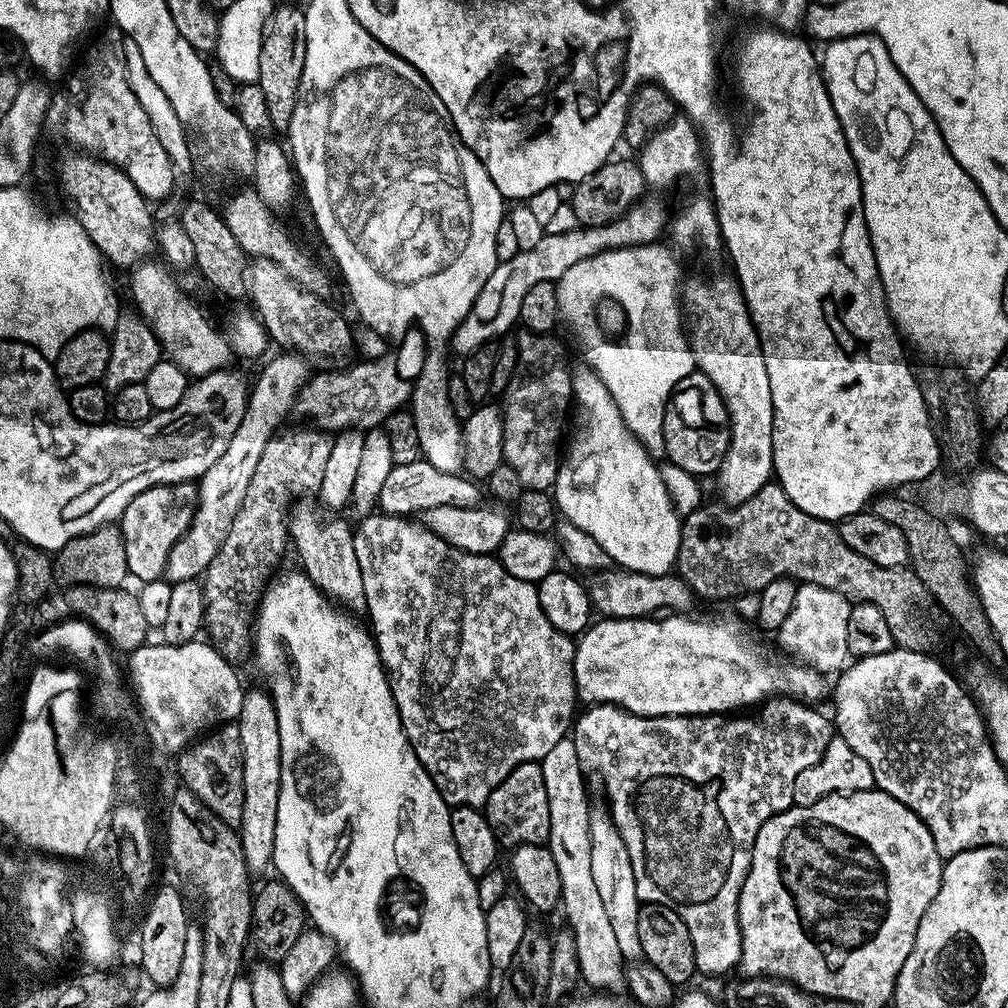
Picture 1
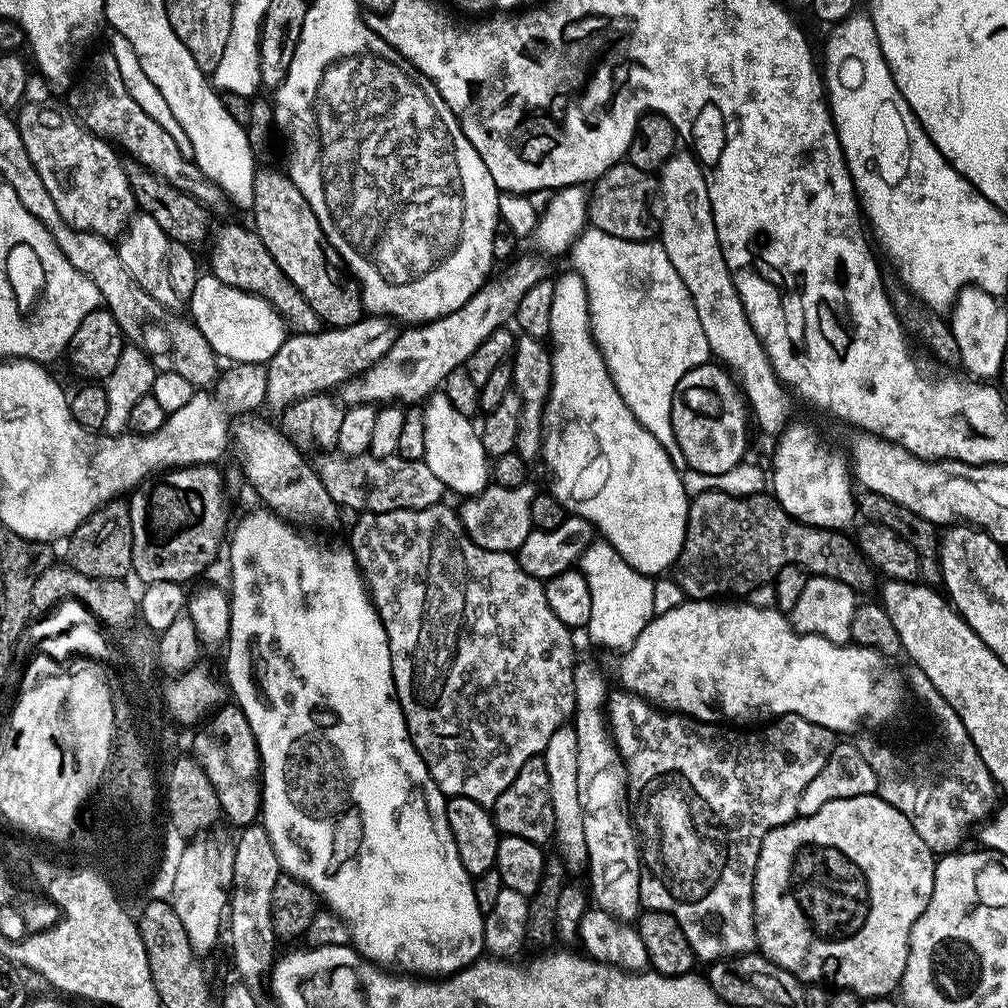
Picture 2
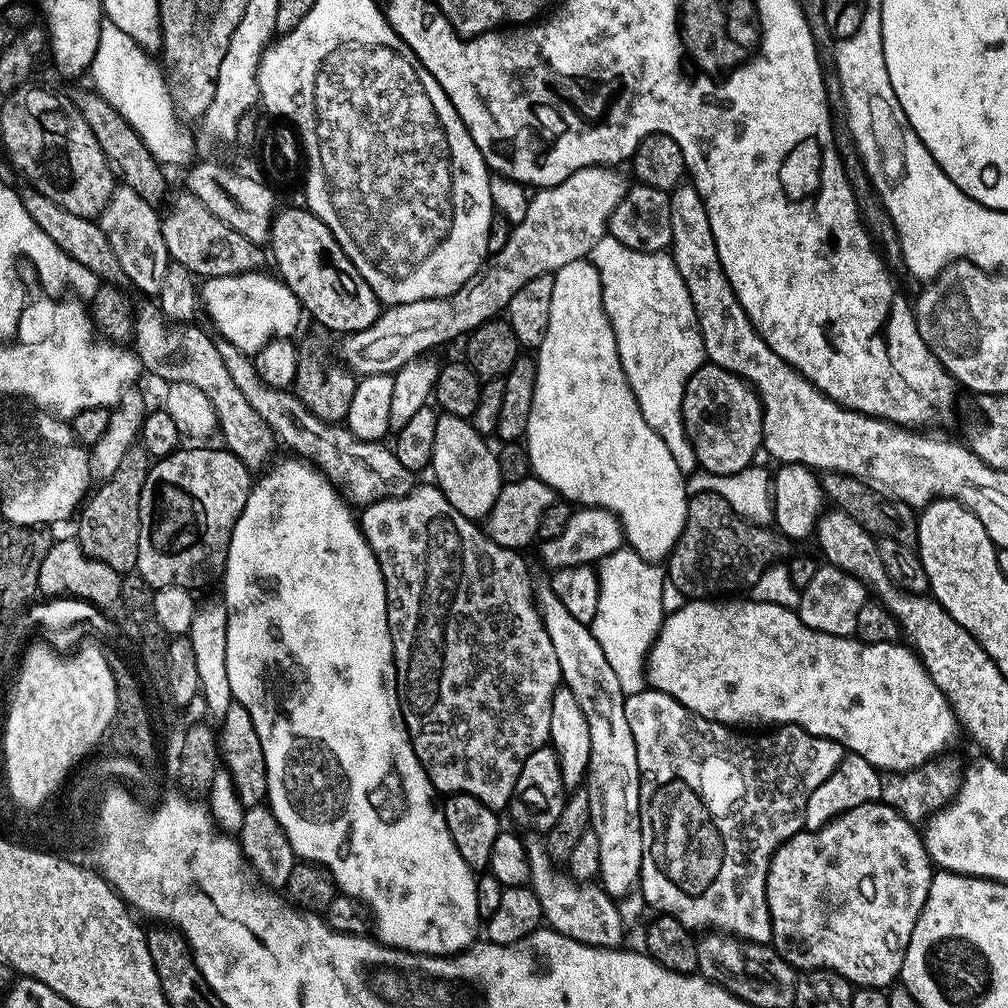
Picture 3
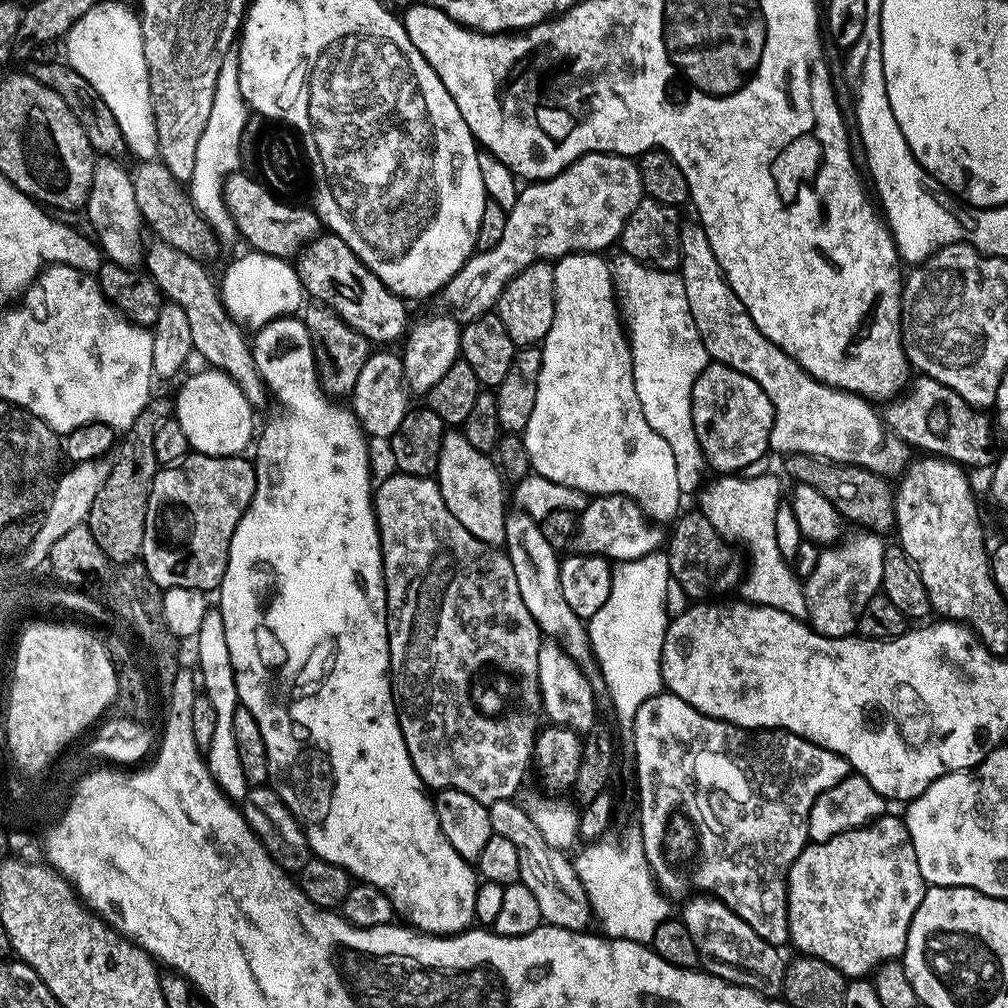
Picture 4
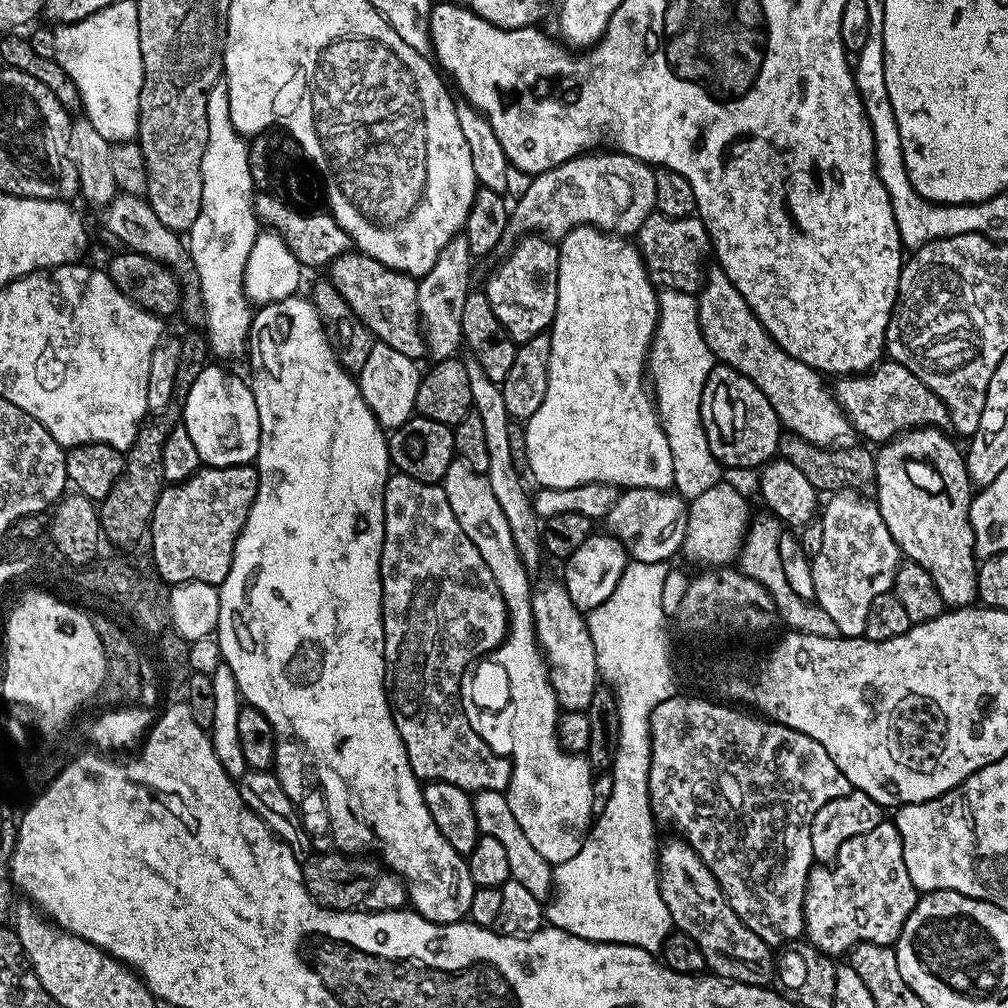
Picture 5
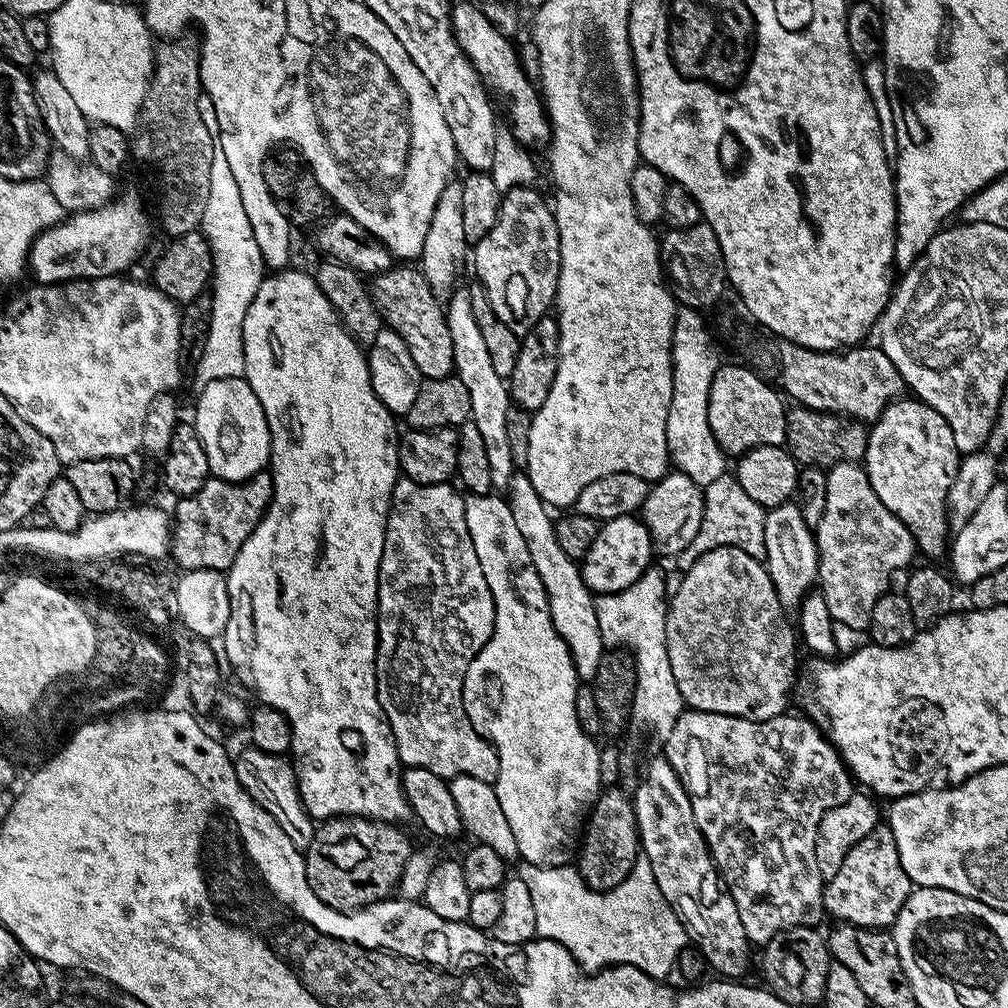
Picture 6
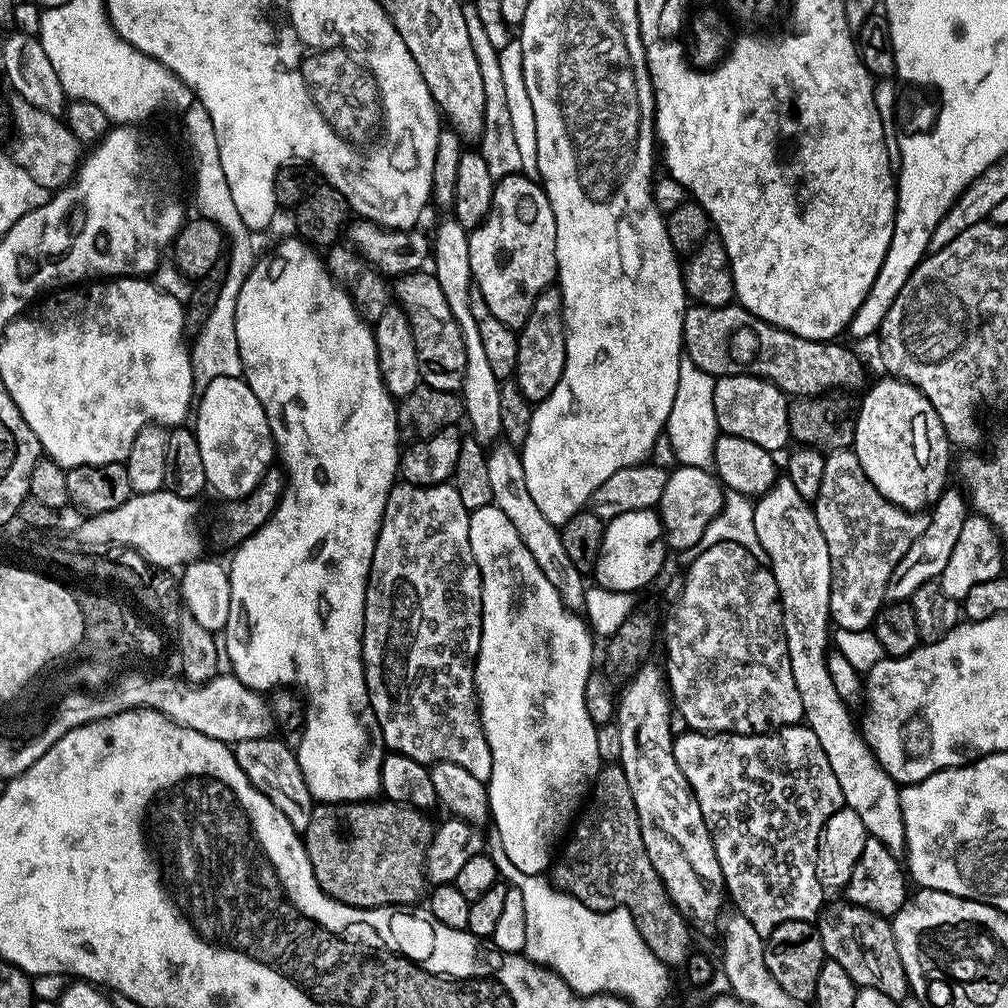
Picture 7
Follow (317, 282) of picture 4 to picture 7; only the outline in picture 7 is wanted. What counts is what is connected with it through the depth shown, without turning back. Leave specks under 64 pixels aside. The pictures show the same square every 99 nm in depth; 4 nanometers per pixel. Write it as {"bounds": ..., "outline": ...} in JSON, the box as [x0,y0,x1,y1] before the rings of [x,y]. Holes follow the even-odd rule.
{"bounds":[394,270,466,393],"outline":[[[421,270],[401,276],[395,281],[394,296],[399,307],[410,318],[423,383],[429,384],[434,390],[459,393],[464,387],[466,374],[466,342],[462,340],[462,330],[450,312],[446,294],[442,294],[442,286],[438,286],[436,275]]]}

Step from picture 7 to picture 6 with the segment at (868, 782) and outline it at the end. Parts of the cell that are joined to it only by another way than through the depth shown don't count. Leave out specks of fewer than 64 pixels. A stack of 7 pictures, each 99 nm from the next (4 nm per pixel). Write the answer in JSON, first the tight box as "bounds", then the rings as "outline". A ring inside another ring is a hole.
{"bounds":[764,502,819,612],"outline":[[[789,502],[767,509],[765,518],[764,559],[771,581],[774,582],[779,604],[786,612],[795,611],[819,579],[819,552],[813,529],[806,526],[800,504]]]}

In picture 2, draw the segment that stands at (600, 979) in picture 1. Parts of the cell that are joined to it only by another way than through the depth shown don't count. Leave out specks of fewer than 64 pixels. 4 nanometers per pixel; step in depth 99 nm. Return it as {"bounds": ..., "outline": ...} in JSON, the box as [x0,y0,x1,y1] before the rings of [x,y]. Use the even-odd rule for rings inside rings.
{"bounds":[542,726,588,869],"outline":[[[565,726],[550,734],[550,742],[542,753],[546,774],[550,774],[550,798],[554,806],[554,844],[560,847],[563,867],[583,869],[588,862],[586,830],[582,826],[582,802],[578,802],[578,734],[575,727]]]}

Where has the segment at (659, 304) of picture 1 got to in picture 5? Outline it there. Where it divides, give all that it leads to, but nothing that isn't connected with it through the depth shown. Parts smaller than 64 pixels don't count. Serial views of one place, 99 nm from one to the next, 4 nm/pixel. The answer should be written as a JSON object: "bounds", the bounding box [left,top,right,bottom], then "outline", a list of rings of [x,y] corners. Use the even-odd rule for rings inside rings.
{"bounds":[647,289,722,500],"outline":[[[663,289],[659,293],[660,320],[656,324],[656,337],[652,339],[652,347],[648,349],[647,375],[650,377],[650,388],[654,393],[656,413],[660,416],[660,425],[670,442],[670,454],[674,462],[674,482],[672,488],[677,496],[685,500],[696,499],[700,494],[722,480],[722,466],[714,458],[710,450],[710,442],[706,442],[706,430],[702,426],[700,403],[704,383],[714,367],[714,357],[710,346],[702,338],[702,330],[698,322],[697,297],[691,292]]]}

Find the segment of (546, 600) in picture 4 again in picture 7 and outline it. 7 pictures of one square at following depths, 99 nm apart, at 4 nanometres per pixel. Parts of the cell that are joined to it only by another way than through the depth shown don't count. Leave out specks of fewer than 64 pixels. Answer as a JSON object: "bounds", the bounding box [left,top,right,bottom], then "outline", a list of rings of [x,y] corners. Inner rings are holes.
{"bounds":[434,218,502,446],"outline":[[[447,218],[434,232],[434,274],[438,278],[438,286],[442,286],[442,294],[446,294],[446,302],[450,305],[450,312],[462,330],[462,340],[466,342],[466,374],[462,399],[464,402],[464,415],[467,423],[472,423],[471,435],[476,437],[484,446],[499,441],[502,436],[502,398],[500,397],[501,381],[497,380],[494,370],[490,370],[490,362],[486,358],[482,338],[478,335],[478,322],[474,322],[474,313],[470,310],[470,290],[474,286],[472,271],[470,270],[470,250],[468,249],[469,229],[463,228],[455,218]]]}

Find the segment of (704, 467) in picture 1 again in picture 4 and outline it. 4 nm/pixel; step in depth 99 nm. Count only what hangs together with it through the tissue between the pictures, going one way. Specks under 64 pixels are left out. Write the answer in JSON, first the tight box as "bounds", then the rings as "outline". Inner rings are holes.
{"bounds":[692,362,776,474],"outline":[[[710,362],[698,374],[692,391],[692,417],[694,418],[694,430],[698,434],[698,442],[702,446],[707,467],[717,468],[720,474],[736,474],[741,470],[748,470],[751,464],[756,464],[763,458],[764,452],[769,451],[770,430],[776,415],[770,398],[766,398],[766,390],[754,382],[746,374],[734,370],[725,364]]]}

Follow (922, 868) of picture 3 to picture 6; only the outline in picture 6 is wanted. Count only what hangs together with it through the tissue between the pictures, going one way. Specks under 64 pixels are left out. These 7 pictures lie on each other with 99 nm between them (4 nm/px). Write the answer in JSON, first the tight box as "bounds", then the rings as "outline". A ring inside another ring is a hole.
{"bounds":[824,826,913,930],"outline":[[[878,826],[873,832],[866,837],[862,842],[858,842],[850,850],[850,854],[846,854],[846,862],[842,862],[841,868],[838,869],[838,874],[834,874],[834,878],[830,878],[824,886],[824,911],[830,917],[833,916],[833,921],[843,922],[845,924],[853,924],[854,926],[862,926],[863,928],[878,928],[881,930],[891,929],[896,923],[898,914],[902,910],[902,906],[906,902],[906,898],[913,890],[912,879],[906,874],[906,870],[902,870],[902,862],[898,858],[898,846],[894,842],[894,834],[886,826]]]}

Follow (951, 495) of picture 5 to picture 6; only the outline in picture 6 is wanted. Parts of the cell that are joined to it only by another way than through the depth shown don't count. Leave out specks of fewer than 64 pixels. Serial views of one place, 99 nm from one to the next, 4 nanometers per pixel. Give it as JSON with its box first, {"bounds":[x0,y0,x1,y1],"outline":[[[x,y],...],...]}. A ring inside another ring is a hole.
{"bounds":[862,398,961,556],"outline":[[[901,398],[892,401],[888,405],[888,409],[878,417],[871,425],[868,434],[868,445],[866,446],[866,454],[862,461],[862,467],[868,473],[870,478],[870,486],[874,486],[874,494],[878,494],[878,498],[882,502],[882,506],[886,506],[886,510],[890,510],[890,514],[894,514],[902,521],[902,523],[910,530],[912,539],[916,541],[917,549],[922,553],[925,552],[928,556],[945,555],[946,541],[949,539],[950,531],[948,528],[948,512],[947,512],[947,494],[950,490],[951,483],[954,482],[955,474],[959,470],[961,463],[961,453],[956,451],[954,446],[954,438],[952,431],[948,428],[946,418],[942,418],[942,414],[938,414],[938,410],[934,410],[929,404],[923,404],[915,398]]]}

